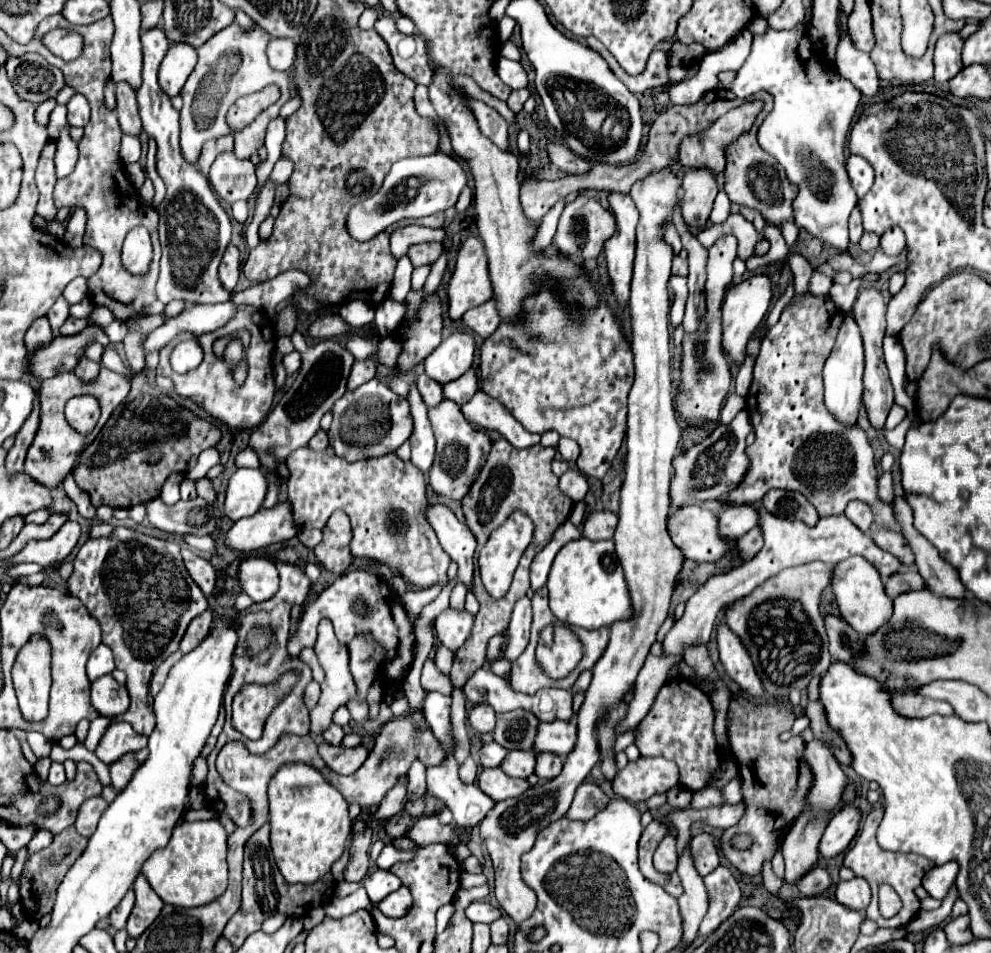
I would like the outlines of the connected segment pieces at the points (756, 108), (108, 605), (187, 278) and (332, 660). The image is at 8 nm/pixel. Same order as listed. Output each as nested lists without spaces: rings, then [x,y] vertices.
[[[745,101],[743,105],[731,109],[727,115],[723,115],[721,119],[717,119],[707,131],[701,133],[701,137],[685,137],[681,141],[681,147],[679,147],[679,163],[685,167],[685,169],[709,169],[713,171],[715,175],[721,173],[725,169],[725,153],[723,153],[723,145],[731,143],[733,139],[737,139],[741,133],[749,131],[757,113],[761,111],[763,103],[761,101]]]
[[[115,527],[109,537],[89,539],[75,555],[73,565],[75,571],[69,577],[67,589],[73,597],[79,597],[81,603],[87,607],[87,611],[101,623],[103,643],[113,651],[115,667],[127,673],[127,689],[131,705],[123,715],[119,715],[117,721],[127,721],[131,723],[135,733],[149,737],[151,731],[155,729],[155,713],[151,707],[153,697],[149,693],[151,675],[159,667],[159,663],[163,663],[171,653],[177,651],[183,631],[197,615],[201,615],[209,607],[209,603],[201,593],[201,589],[189,577],[177,543],[155,539],[127,527]]]
[[[161,25],[151,31],[143,31],[143,85],[137,91],[143,131],[157,143],[157,173],[167,185],[167,195],[157,207],[159,211],[159,241],[163,249],[161,275],[157,281],[157,297],[163,303],[183,299],[189,303],[223,303],[229,293],[223,289],[217,277],[217,267],[231,239],[231,221],[221,207],[219,199],[211,191],[209,179],[197,169],[195,163],[183,159],[179,147],[179,113],[173,109],[171,99],[161,91],[157,83],[157,69],[169,49],[167,37]]]
[[[321,619],[317,631],[319,631],[319,637],[317,637],[317,643],[315,643],[315,653],[319,657],[319,663],[321,663],[323,671],[325,671],[325,679],[321,683],[321,691],[323,691],[321,699],[315,705],[315,709],[311,711],[311,735],[321,735],[333,723],[333,713],[341,705],[347,705],[351,699],[357,699],[355,679],[353,679],[351,669],[349,669],[349,649],[347,649],[347,645],[343,645],[335,639],[335,633],[333,633],[333,627],[331,627],[329,619]]]

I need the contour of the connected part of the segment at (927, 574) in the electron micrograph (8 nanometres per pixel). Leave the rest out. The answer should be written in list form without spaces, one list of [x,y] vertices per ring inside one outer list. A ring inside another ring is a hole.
[[[895,497],[895,511],[897,511],[897,519],[903,527],[903,537],[915,555],[915,565],[917,565],[927,589],[939,597],[965,599],[967,589],[963,587],[959,573],[941,559],[939,551],[935,551],[935,547],[931,547],[931,543],[927,543],[927,539],[923,539],[923,535],[919,535],[919,531],[915,531],[913,513],[911,513],[911,507],[907,505],[907,501],[901,497]]]

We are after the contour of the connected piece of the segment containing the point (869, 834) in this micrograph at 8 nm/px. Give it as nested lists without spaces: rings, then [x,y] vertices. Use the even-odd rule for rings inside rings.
[[[875,807],[875,809],[867,815],[867,819],[865,819],[865,823],[863,823],[863,827],[861,827],[861,833],[859,833],[859,837],[857,837],[855,845],[847,851],[843,865],[845,865],[845,867],[849,867],[849,869],[851,869],[857,877],[867,879],[867,883],[871,885],[871,893],[873,893],[873,897],[871,897],[869,907],[865,909],[865,915],[867,915],[869,919],[877,921],[877,923],[879,923],[879,927],[889,927],[889,929],[895,929],[895,927],[905,927],[905,925],[907,925],[907,923],[909,923],[909,921],[911,921],[911,919],[919,913],[919,899],[915,897],[913,889],[921,885],[921,879],[923,879],[925,871],[927,871],[933,863],[931,863],[931,861],[927,861],[927,859],[925,859],[925,857],[921,857],[921,855],[909,855],[909,853],[891,853],[891,851],[883,851],[883,849],[879,847],[877,839],[875,839],[875,831],[877,831],[877,827],[879,827],[881,819],[883,819],[883,809],[881,809],[881,807]],[[881,883],[889,883],[889,885],[897,891],[897,895],[901,897],[901,901],[903,901],[901,911],[899,911],[895,917],[891,917],[891,919],[881,917],[879,907],[877,907],[877,887],[879,887]]]

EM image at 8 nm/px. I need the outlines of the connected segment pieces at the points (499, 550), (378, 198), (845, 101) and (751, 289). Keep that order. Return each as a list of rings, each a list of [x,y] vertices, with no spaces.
[[[513,513],[499,529],[495,529],[486,544],[480,551],[478,557],[478,565],[480,568],[481,579],[487,587],[487,591],[495,597],[495,599],[501,599],[509,585],[511,585],[511,579],[513,579],[513,573],[517,569],[517,563],[523,555],[523,551],[527,549],[527,545],[531,543],[531,537],[533,537],[533,523],[527,515],[523,513]]]
[[[439,151],[427,157],[397,161],[387,173],[381,189],[369,199],[351,207],[347,215],[347,233],[361,243],[385,231],[387,227],[391,227],[401,219],[419,219],[419,217],[427,217],[427,215],[445,211],[449,207],[455,207],[457,197],[465,187],[465,183],[467,183],[467,177],[461,163]]]
[[[811,7],[807,9],[805,23],[795,29],[777,31],[767,27],[763,35],[753,35],[749,57],[737,71],[735,81],[725,89],[741,100],[757,91],[773,95],[773,109],[759,125],[757,139],[785,167],[787,177],[799,189],[795,197],[795,223],[827,245],[847,251],[847,221],[857,205],[857,195],[845,169],[845,143],[861,91],[823,61],[807,31],[809,21]]]
[[[755,275],[727,291],[723,307],[721,307],[721,321],[723,321],[723,341],[721,343],[723,343],[727,359],[735,363],[737,367],[743,365],[747,341],[753,335],[753,331],[763,323],[769,303],[771,303],[771,281],[765,275]]]

